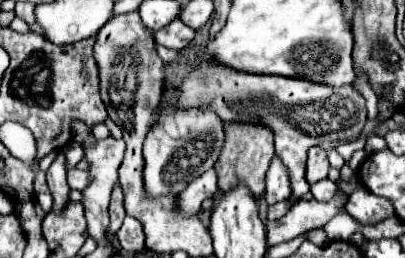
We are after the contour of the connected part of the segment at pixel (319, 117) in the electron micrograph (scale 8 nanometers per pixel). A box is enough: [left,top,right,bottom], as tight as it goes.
[176,66,366,200]

